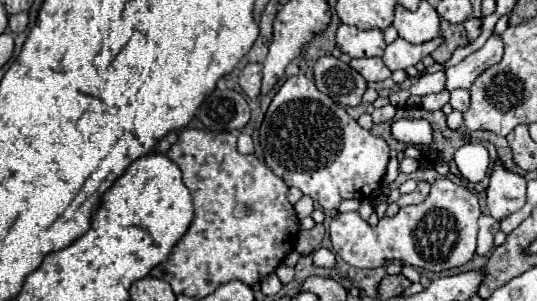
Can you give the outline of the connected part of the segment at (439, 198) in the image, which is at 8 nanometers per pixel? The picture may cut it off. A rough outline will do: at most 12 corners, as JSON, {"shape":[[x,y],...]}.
{"shape":[[440,177],[420,205],[370,227],[330,223],[334,251],[374,269],[426,271],[476,253],[478,197]]}

